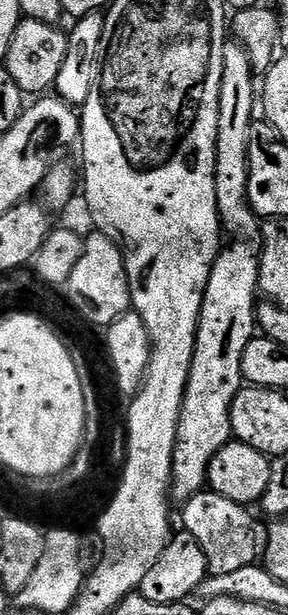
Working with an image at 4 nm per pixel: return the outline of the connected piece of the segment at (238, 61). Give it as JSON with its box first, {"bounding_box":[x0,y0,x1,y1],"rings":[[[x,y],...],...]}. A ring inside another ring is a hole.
{"bounding_box":[170,43,262,502],"rings":[[[225,43],[216,135],[216,209],[220,215],[222,243],[198,318],[194,358],[178,422],[170,487],[171,499],[177,502],[189,500],[194,494],[205,491],[210,462],[218,450],[225,448],[233,439],[230,406],[245,383],[242,354],[258,332],[256,296],[260,286],[262,224],[248,204],[248,142],[255,104],[257,107],[258,84],[250,58],[240,44]]]}

